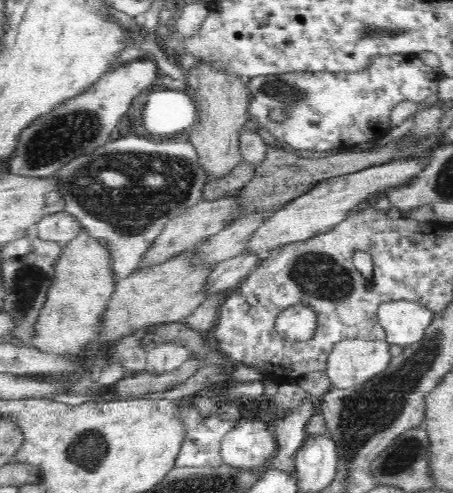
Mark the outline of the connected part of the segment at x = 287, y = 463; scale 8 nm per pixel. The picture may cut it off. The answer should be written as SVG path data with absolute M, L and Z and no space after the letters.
M310 400L303 401L291 414L280 416L274 422L279 445L278 454L270 460L270 467L296 475L293 454L304 445L307 434L305 426L315 414Z

